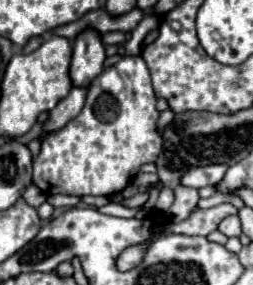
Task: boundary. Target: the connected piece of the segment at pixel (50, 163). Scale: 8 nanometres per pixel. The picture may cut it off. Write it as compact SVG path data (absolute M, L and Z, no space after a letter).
M123 57L119 63L113 65L123 79L123 91L117 95L105 93L95 79L89 87L85 107L77 117L73 117L65 127L51 131L45 135L41 143L39 155L33 159L33 183L45 195L105 195L113 197L121 193L131 179L139 173L139 167L145 163L155 163L161 149L163 149L163 133L157 129L157 97L153 93L149 69L141 57Z

